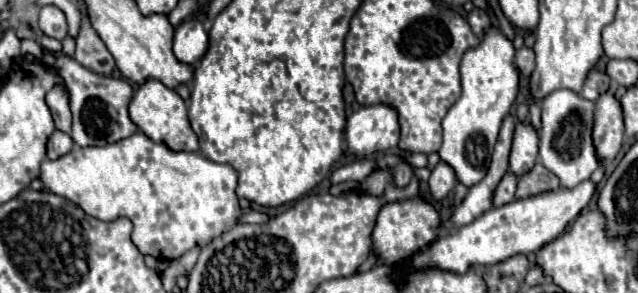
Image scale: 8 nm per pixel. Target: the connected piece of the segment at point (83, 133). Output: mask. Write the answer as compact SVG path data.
M60 56L54 64L54 70L64 80L70 94L70 110L74 116L70 136L78 146L104 146L108 142L118 142L120 138L126 138L138 130L138 126L128 116L128 104L134 90L126 80L100 76L68 56Z

